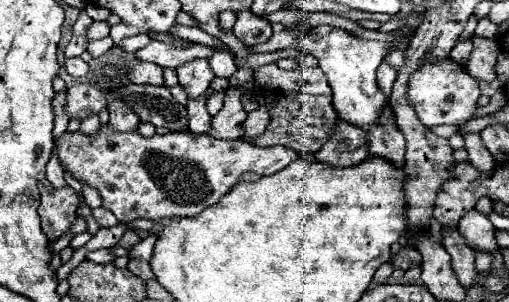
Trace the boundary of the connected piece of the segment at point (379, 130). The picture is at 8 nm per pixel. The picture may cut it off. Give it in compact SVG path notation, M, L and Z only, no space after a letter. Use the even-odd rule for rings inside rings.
M316 26L306 38L296 38L294 32L282 30L274 32L274 36L264 42L250 46L250 52L274 52L284 48L300 48L306 54L312 54L318 58L320 68L328 76L330 88L332 88L332 106L340 120L360 128L366 132L366 146L372 156L378 156L382 160L392 162L396 168L404 166L404 152L406 152L406 140L402 132L396 126L396 120L392 116L392 110L388 106L388 96L378 88L376 84L376 68L384 60L384 56L394 50L398 44L392 42L376 42L376 40L364 40L358 38L346 30L334 28L334 26Z

